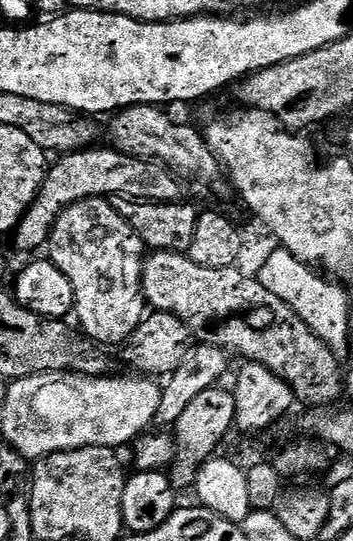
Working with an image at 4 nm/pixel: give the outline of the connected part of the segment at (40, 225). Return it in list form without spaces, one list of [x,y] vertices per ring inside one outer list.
[[[83,147],[76,153],[59,156],[58,165],[49,166],[47,179],[38,190],[38,198],[31,203],[17,227],[16,238],[20,248],[38,249],[41,245],[43,248],[63,211],[89,197],[114,199],[117,193],[130,193],[126,195],[143,203],[178,203],[183,200],[183,182],[176,176],[175,170],[161,161],[119,153],[113,147],[98,148]]]

